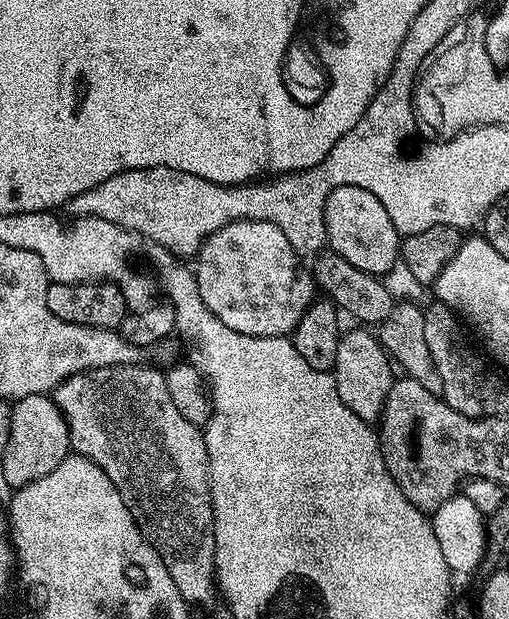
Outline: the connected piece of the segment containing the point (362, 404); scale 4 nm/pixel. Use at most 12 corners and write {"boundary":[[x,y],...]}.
{"boundary":[[368,327],[338,339],[339,398],[377,422],[393,389],[389,353]]}

